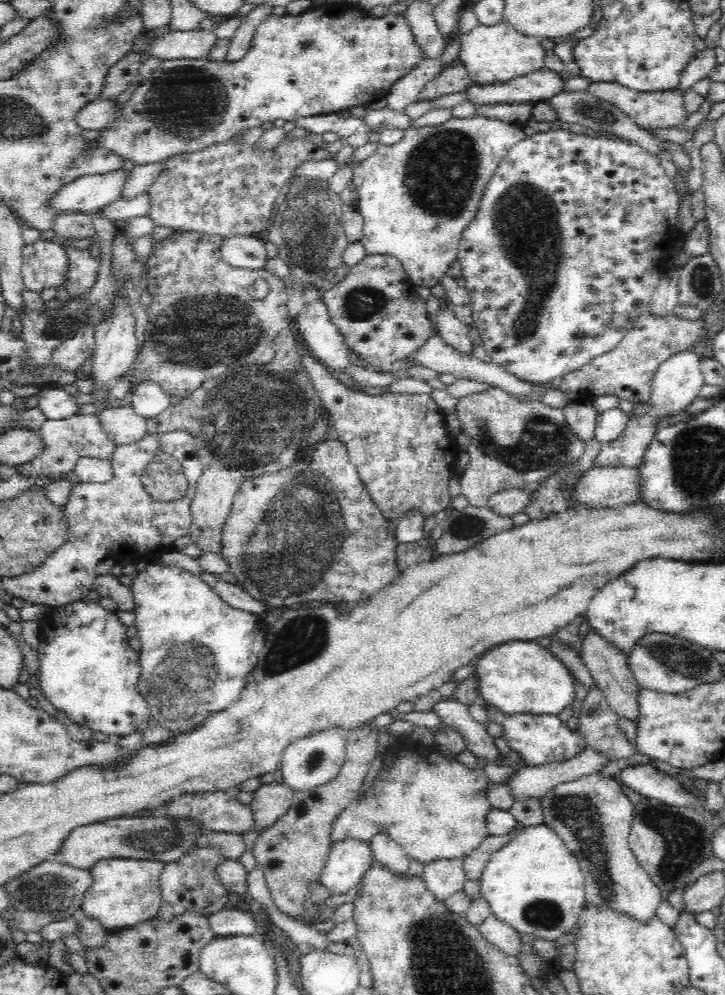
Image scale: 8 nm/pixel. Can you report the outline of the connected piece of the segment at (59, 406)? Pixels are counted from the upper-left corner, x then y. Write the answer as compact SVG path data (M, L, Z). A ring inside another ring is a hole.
M61 387L41 389L38 394L38 409L42 409L44 418L64 420L78 415L78 401Z

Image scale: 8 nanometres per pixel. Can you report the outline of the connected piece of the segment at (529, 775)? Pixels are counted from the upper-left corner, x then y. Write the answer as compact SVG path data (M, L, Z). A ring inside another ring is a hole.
M588 746L574 758L564 762L551 762L542 766L526 766L513 772L513 779L506 782L512 797L537 797L542 800L544 794L552 786L566 781L579 780L582 776L600 774L600 768L610 762L608 755Z

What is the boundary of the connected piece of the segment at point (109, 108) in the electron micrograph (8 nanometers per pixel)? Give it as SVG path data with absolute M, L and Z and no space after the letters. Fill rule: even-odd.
M97 99L94 100L93 102L90 102L76 116L78 124L81 125L81 127L86 130L103 131L105 128L108 128L110 124L116 123L117 120L120 119L122 116L122 109L118 108L115 101L116 100Z

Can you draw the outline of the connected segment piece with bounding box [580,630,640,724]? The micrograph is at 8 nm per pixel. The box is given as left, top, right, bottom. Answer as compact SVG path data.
M589 631L582 639L581 661L590 671L591 677L594 679L595 686L598 687L605 696L610 708L619 716L619 718L628 718L634 724L638 724L638 716L640 716L638 704L638 681L634 678L628 659L620 651L615 650L600 635L596 635L594 631Z

